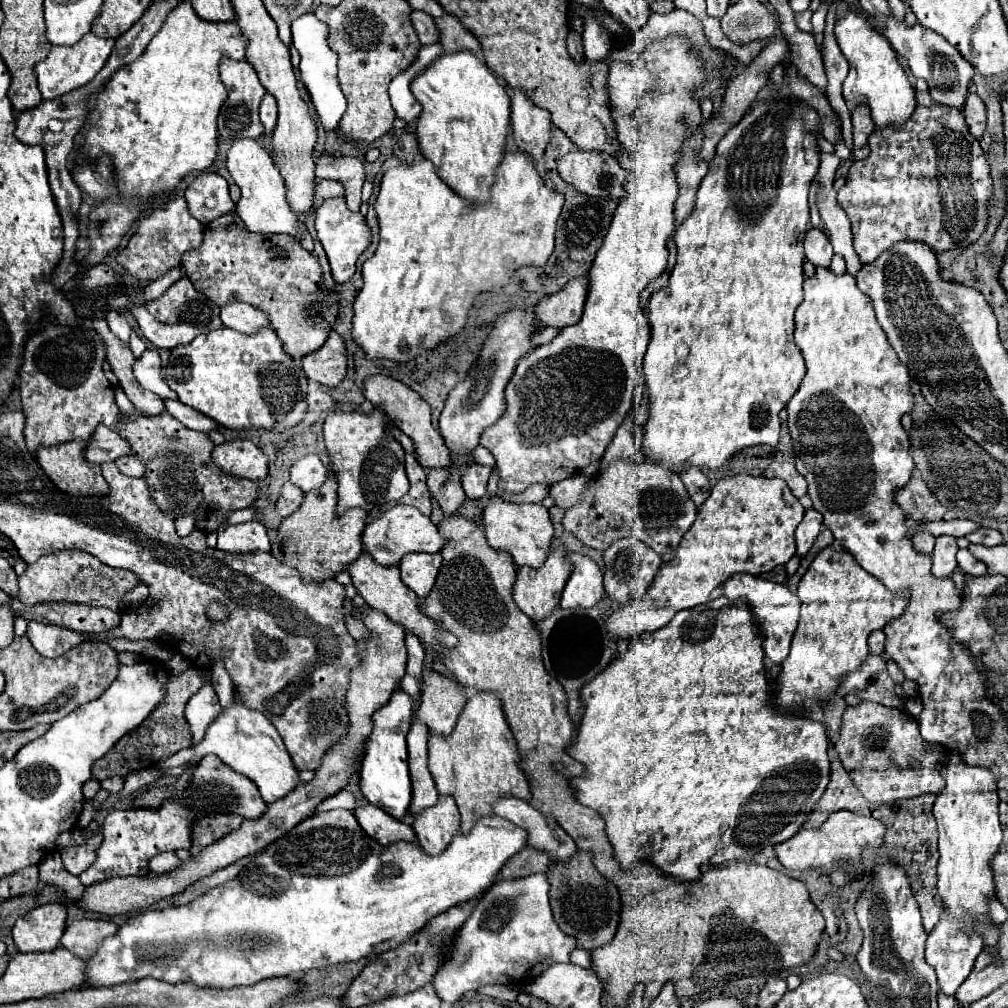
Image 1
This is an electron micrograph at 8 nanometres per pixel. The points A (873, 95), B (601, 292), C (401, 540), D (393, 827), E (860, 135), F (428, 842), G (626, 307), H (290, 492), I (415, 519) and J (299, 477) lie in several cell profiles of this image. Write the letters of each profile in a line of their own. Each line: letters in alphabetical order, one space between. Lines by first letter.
A
B G
C I
D
E
F
H
J

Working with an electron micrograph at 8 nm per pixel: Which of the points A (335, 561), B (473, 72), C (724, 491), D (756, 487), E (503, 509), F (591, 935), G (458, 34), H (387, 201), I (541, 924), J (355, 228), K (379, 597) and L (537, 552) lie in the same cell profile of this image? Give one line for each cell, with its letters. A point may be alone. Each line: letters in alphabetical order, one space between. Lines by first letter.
A
B
C D
E L
F
G
H
I
J
K

